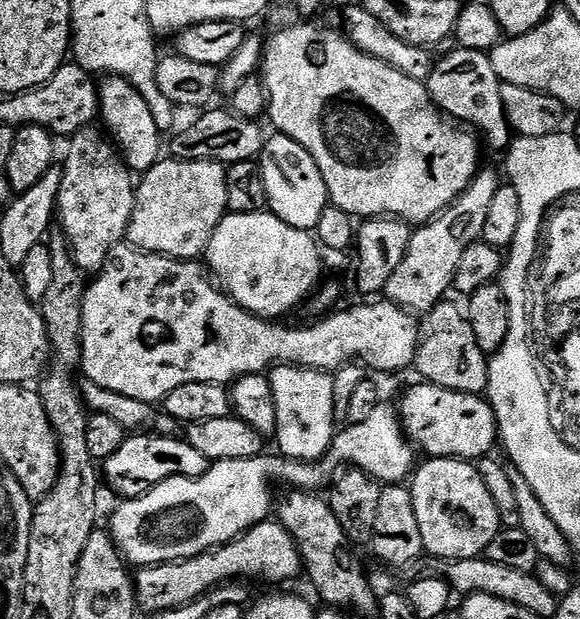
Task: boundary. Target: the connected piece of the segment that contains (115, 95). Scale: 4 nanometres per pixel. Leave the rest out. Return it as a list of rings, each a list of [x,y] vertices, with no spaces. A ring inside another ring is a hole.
[[[108,76],[98,84],[100,93],[99,119],[104,119],[103,127],[107,135],[114,141],[115,147],[124,158],[133,173],[143,174],[160,163],[160,139],[162,133],[158,122],[154,122],[154,114],[139,90],[125,76]]]

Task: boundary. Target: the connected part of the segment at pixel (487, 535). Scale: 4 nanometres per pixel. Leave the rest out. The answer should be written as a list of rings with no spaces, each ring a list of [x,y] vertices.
[[[450,456],[428,458],[425,461],[425,464],[423,461],[415,469],[410,480],[412,501],[420,519],[425,549],[429,553],[432,551],[436,556],[445,556],[445,561],[448,562],[477,559],[481,554],[487,553],[490,542],[494,542],[496,535],[502,531],[500,508],[496,505],[496,500],[492,497],[483,474],[474,470],[475,467],[469,461],[457,460]]]

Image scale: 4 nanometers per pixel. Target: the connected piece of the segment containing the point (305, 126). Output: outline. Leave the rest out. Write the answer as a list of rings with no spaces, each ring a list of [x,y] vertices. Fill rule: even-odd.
[[[292,24],[289,28],[274,33],[272,37],[267,37],[262,61],[262,83],[268,97],[267,119],[272,119],[277,133],[289,136],[291,140],[301,144],[314,158],[328,187],[331,207],[346,210],[354,218],[388,217],[399,218],[412,226],[427,224],[428,221],[445,212],[457,198],[463,196],[465,190],[471,186],[481,171],[480,144],[476,141],[477,133],[467,127],[457,126],[451,119],[445,118],[440,109],[436,107],[436,101],[429,94],[425,81],[406,78],[406,74],[402,74],[396,68],[391,68],[389,64],[384,64],[381,60],[376,60],[373,56],[367,56],[348,39],[347,35],[337,32],[332,28],[327,28],[324,24]]]

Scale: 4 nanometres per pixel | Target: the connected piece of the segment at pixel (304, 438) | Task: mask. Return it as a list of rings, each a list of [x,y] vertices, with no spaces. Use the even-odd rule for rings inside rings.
[[[307,366],[277,367],[270,379],[276,407],[274,439],[280,443],[279,451],[290,460],[319,462],[325,459],[338,431],[334,406],[335,379],[327,371]]]

